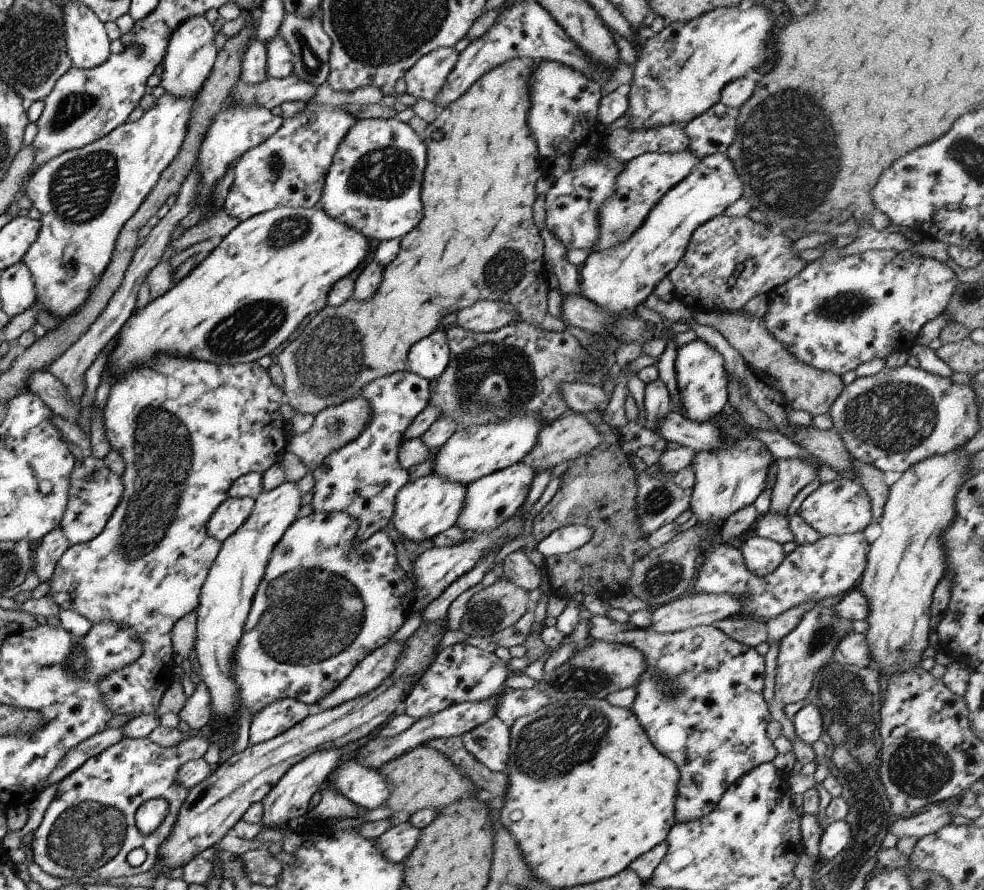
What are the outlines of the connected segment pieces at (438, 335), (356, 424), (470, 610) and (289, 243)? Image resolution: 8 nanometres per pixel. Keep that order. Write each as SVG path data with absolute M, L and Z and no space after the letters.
M441 327L430 336L419 340L408 352L407 370L433 381L446 370L450 360L446 329Z
M356 397L348 400L348 402L339 404L337 407L322 410L320 414L314 417L313 426L308 432L290 437L287 443L287 450L296 454L308 468L306 474L312 475L314 470L322 464L322 461L331 452L340 450L343 446L350 444L352 440L358 438L366 430L368 422L370 422L370 416L372 416L370 404L368 404L368 400L362 397Z
M500 578L470 598L460 620L460 630L468 636L492 636L508 626L514 626L529 610L529 591L516 586L510 579Z
M319 204L312 208L277 207L247 218L175 287L132 313L115 338L116 346L110 352L106 368L113 377L121 377L128 370L150 362L150 358L158 358L158 354L229 365L254 362L272 354L290 338L306 316L318 313L327 305L330 288L335 282L352 276L352 272L367 260L370 243L364 234L330 218Z

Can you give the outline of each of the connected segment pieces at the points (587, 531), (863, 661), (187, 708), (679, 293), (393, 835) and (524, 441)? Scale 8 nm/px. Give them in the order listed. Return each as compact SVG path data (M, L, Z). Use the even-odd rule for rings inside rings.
M567 525L560 527L543 538L536 547L536 550L544 556L558 556L558 554L568 554L572 550L582 548L586 542L590 542L593 529L586 525Z
M855 631L846 634L840 644L836 646L833 660L846 664L848 666L858 666L866 668L872 662L872 654L870 654L870 646L866 642L864 633L856 633Z
M204 682L196 684L194 693L186 699L178 715L184 727L193 730L200 730L211 722L210 692L206 690Z
M722 214L702 223L687 241L686 252L680 262L668 273L675 286L675 295L689 306L744 306L758 294L769 293L773 288L788 282L800 274L808 261L794 252L792 240L785 234L775 232L758 221L747 217L732 217Z
M406 821L398 826L390 827L375 839L376 846L382 851L384 858L388 858L394 864L400 864L418 844L418 838L420 838L420 830Z
M526 414L513 416L502 422L469 426L466 430L456 431L444 446L435 452L432 474L468 486L483 476L522 463L526 454L530 454L530 450L534 448L534 442L538 440L538 434L543 426L538 418Z

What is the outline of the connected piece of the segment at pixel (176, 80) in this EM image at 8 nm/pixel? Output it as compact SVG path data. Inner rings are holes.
M205 16L188 18L174 30L162 61L161 86L166 94L172 94L174 98L192 98L200 92L217 57L214 36L214 25L210 24Z

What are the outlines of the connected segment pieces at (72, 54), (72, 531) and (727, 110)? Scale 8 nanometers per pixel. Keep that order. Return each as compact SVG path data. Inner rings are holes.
M68 2L62 8L66 54L74 67L92 69L110 58L106 26L84 2Z
M91 454L76 462L70 476L69 498L64 516L60 522L66 540L70 546L94 540L102 534L110 516L112 516L124 492L121 478L106 468L103 460Z
M716 102L712 108L687 122L683 126L690 140L687 151L696 158L726 153L736 138L738 115L739 109Z

